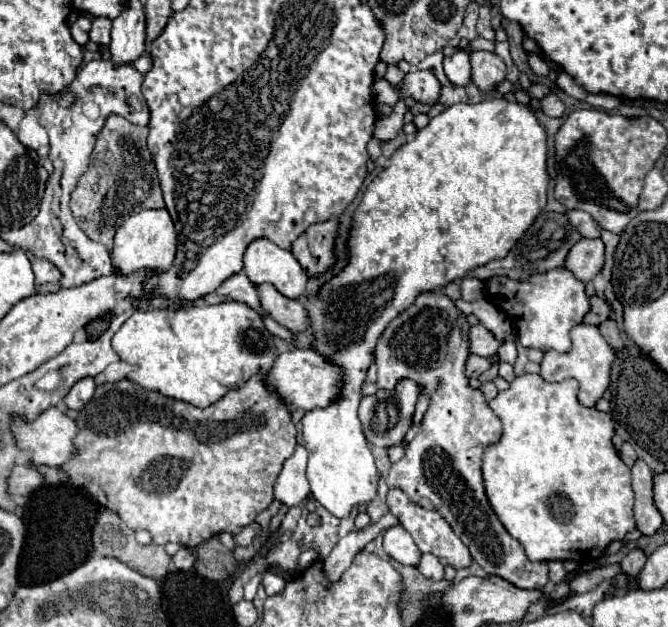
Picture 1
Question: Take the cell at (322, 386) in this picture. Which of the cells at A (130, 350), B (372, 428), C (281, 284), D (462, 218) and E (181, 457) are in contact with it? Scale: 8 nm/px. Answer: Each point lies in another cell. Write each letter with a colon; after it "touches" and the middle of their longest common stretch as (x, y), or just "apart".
A: touches (272, 364)
B: apart
C: apart
D: touches (341, 385)
E: touches (278, 393)

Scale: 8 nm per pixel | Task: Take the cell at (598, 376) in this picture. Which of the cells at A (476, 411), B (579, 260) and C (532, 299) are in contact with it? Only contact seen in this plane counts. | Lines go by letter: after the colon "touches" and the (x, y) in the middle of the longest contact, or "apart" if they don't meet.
A: apart
B: apart
C: touches (570, 342)

